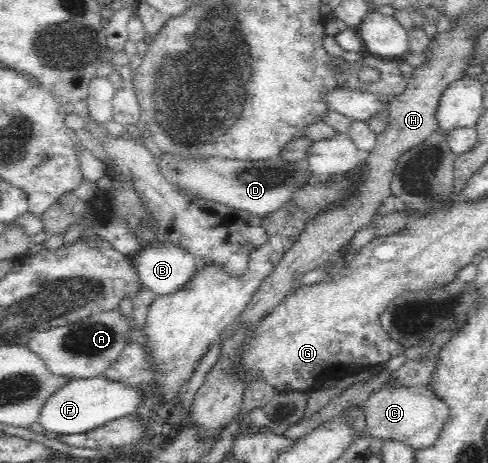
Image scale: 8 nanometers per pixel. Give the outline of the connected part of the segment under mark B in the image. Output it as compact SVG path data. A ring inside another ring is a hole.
M151 243L138 253L135 267L142 285L167 295L181 289L198 270L197 259L171 243Z

